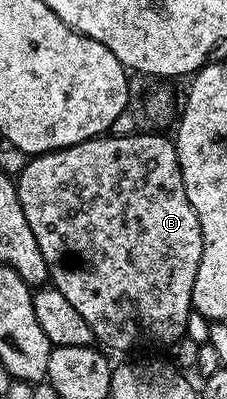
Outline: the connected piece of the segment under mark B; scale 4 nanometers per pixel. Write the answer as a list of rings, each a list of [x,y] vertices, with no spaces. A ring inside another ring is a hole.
[[[107,133],[96,139],[89,139],[83,143],[77,143],[71,147],[61,147],[58,151],[45,151],[42,155],[36,155],[25,160],[26,164],[22,167],[22,172],[16,175],[16,186],[18,196],[20,197],[20,209],[24,209],[24,217],[28,220],[28,225],[32,228],[32,234],[36,236],[36,245],[40,245],[40,253],[44,253],[44,261],[50,270],[49,282],[52,286],[64,293],[64,297],[68,297],[68,302],[80,312],[80,317],[84,317],[84,321],[88,321],[88,329],[92,329],[95,340],[103,348],[111,347],[114,351],[134,351],[137,347],[166,347],[177,344],[178,340],[187,334],[186,326],[188,325],[189,315],[192,312],[192,289],[196,285],[196,273],[200,269],[200,257],[202,256],[202,230],[200,229],[200,221],[196,209],[192,209],[192,201],[188,201],[188,193],[184,185],[184,177],[180,169],[180,161],[178,160],[178,148],[173,138],[165,139],[162,133],[154,133],[158,135],[114,135],[115,133]]]

